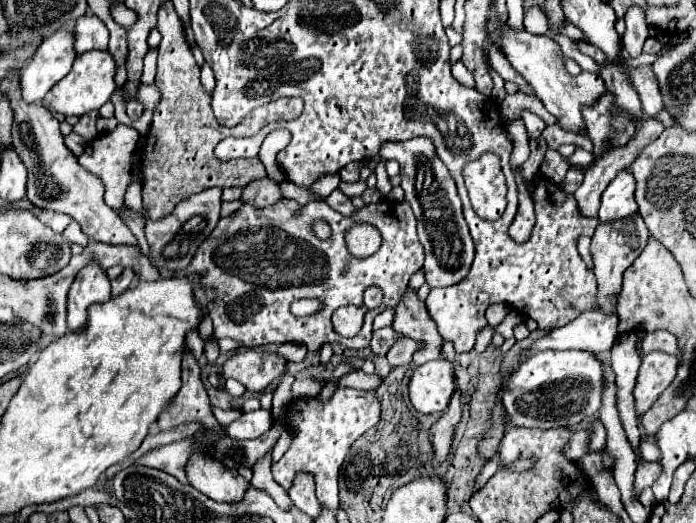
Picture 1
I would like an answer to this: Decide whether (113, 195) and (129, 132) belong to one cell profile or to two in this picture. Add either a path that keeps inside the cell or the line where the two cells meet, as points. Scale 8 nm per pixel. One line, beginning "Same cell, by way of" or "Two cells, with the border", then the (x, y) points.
Same cell, by way of (110, 168), (117, 149)

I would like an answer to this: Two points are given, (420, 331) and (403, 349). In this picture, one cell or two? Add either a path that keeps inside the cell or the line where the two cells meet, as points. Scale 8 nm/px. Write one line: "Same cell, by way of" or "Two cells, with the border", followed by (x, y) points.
Two cells, with the border (404, 336), (424, 344), (424, 348), (413, 355), (412, 365)

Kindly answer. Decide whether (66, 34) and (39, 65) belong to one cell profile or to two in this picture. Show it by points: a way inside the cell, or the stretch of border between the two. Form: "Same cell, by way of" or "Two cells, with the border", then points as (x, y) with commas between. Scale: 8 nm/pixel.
Same cell, by way of (53, 54)

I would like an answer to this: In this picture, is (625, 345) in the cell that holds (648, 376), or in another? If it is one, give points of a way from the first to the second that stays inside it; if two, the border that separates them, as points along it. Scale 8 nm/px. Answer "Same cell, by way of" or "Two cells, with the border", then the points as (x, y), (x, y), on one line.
Two cells, with the border (639, 417), (636, 412), (633, 391), (635, 390), (639, 367), (642, 363), (641, 354)

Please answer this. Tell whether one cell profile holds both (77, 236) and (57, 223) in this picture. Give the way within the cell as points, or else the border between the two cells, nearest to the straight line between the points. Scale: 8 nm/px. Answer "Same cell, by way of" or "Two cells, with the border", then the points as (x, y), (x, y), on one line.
Two cells, with the border (63, 234), (63, 231), (72, 223), (72, 220)

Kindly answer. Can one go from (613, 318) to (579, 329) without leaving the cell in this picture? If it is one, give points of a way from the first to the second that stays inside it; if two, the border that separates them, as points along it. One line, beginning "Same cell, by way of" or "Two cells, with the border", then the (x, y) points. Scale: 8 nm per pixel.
Same cell, by way of (599, 341)

